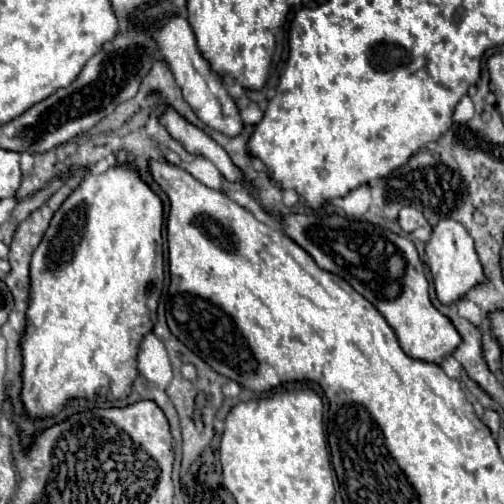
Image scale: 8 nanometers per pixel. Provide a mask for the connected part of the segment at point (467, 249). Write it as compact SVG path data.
M440 220L432 228L432 238L426 244L426 256L428 256L426 262L428 262L430 274L434 278L434 288L442 304L456 304L466 296L468 290L486 282L482 264L474 250L474 240L466 232L466 228L456 220Z

